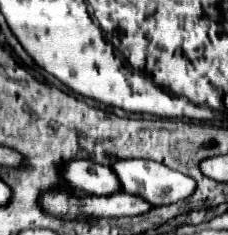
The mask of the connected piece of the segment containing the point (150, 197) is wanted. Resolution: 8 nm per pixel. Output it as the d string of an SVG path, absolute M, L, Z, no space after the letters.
M121 159L121 161L113 163L111 169L119 177L121 189L125 193L143 197L147 203L151 203L155 207L183 201L185 197L189 197L195 191L195 181L191 177L183 175L181 171L173 171L173 169L165 167L163 163L155 163L155 161L147 161L147 159Z

